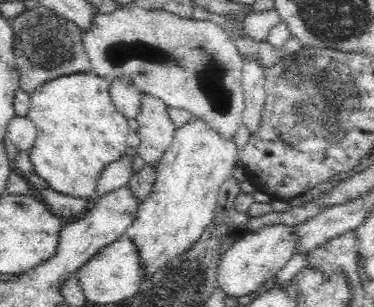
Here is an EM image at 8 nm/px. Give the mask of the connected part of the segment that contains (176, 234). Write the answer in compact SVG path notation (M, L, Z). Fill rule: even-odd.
M192 117L190 123L175 129L170 147L155 165L154 185L139 203L136 219L125 234L137 245L144 280L200 240L214 219L221 185L237 161L236 142L222 137L205 121Z

